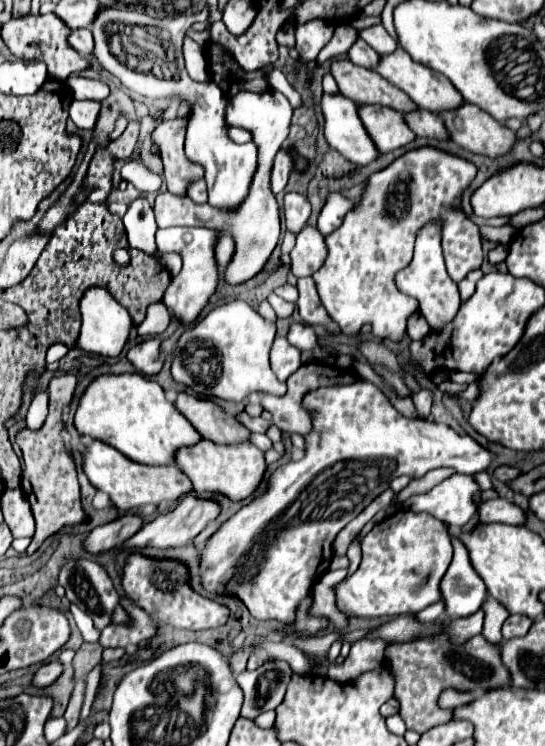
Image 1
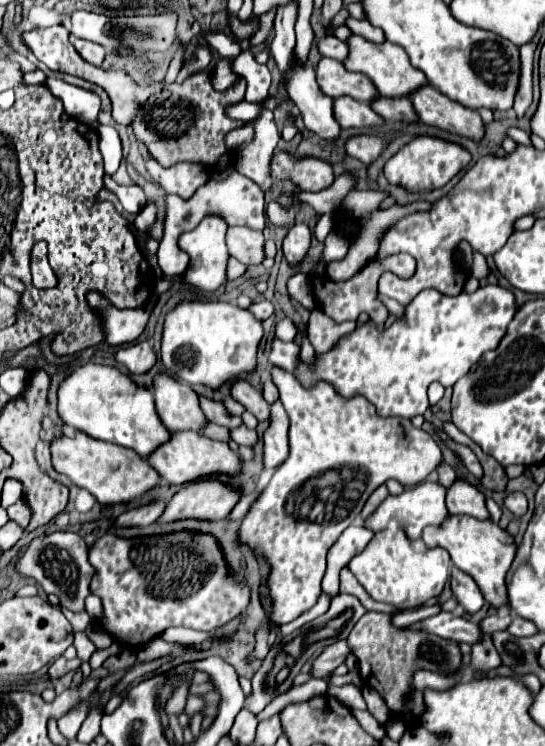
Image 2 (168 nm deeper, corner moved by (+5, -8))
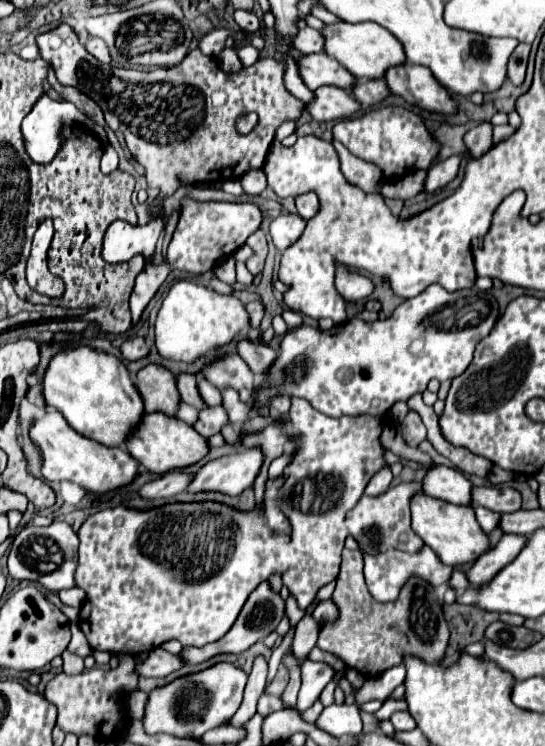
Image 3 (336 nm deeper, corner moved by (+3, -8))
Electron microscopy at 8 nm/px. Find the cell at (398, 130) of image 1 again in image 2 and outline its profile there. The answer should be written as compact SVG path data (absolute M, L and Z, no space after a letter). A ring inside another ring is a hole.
M351 96L333 98L333 112L341 128L367 128L383 124L381 116L377 116L367 102L353 100Z

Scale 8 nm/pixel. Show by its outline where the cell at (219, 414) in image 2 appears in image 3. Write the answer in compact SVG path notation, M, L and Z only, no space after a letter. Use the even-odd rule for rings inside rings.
M181 374L181 376L177 378L177 388L179 388L179 394L181 394L181 398L183 398L185 404L189 404L189 406L193 406L193 408L197 408L197 410L209 408L209 406L203 402L203 398L201 398L201 394L199 394L199 390L197 390L197 380L195 380L193 374Z

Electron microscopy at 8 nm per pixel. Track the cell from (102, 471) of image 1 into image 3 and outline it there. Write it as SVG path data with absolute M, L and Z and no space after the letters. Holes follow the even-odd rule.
M47 406L47 412L43 418L35 420L31 428L31 440L39 446L43 454L41 472L43 472L43 478L49 482L69 480L83 486L87 492L105 494L131 484L139 474L139 462L129 452L121 448L107 448L91 438L81 436L67 424L63 414L59 414L51 406Z

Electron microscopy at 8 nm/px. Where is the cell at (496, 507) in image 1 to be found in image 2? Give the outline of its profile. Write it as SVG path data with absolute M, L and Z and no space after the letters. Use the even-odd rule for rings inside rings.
M457 478L445 496L445 504L451 514L467 514L479 520L489 520L489 512L485 508L485 496L479 488L471 486L469 482Z

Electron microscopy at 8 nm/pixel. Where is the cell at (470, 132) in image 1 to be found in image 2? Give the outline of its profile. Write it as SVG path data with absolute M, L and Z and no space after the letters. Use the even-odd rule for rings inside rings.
M425 84L417 88L415 92L411 92L407 98L411 100L421 122L459 134L459 136L473 138L473 140L483 138L481 116L475 110L465 108L455 100L449 100L447 96L437 92L433 86Z

